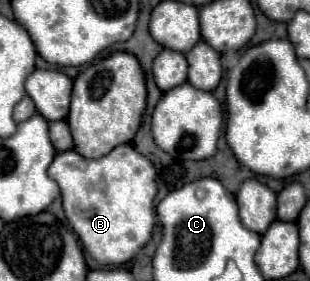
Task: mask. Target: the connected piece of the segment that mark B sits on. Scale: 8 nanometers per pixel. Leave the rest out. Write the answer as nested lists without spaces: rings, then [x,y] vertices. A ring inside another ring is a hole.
[[[129,143],[115,147],[101,159],[85,159],[75,149],[55,155],[49,169],[61,187],[63,211],[87,253],[101,265],[123,265],[145,247],[153,235],[157,171],[153,163]]]

